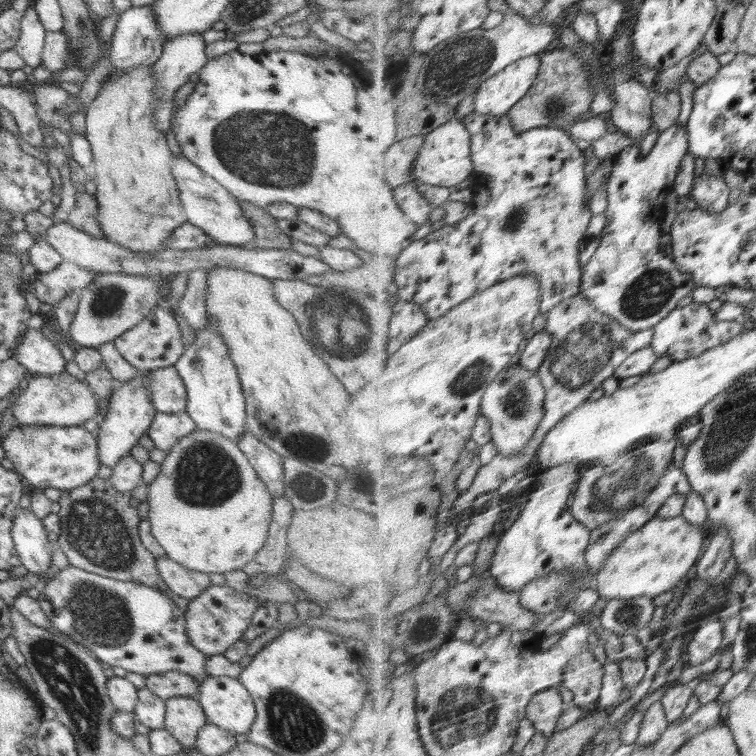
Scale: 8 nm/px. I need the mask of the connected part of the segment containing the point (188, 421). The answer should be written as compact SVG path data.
M156 411L147 434L156 445L156 449L168 453L180 442L180 438L186 438L196 430L196 423L186 411L176 414Z

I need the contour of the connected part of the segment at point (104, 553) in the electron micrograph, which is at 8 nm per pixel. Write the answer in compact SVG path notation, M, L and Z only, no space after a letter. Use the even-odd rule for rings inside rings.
M94 478L74 490L64 490L60 498L61 533L55 547L62 550L71 566L124 582L140 582L168 592L157 567L156 557L144 548L139 535L137 508L130 506L131 492L116 492L109 480Z

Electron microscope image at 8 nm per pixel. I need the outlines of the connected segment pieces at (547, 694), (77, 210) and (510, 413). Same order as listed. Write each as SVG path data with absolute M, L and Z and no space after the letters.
M551 688L538 693L528 707L528 720L534 723L537 731L543 732L550 740L558 730L558 722L567 709L559 688Z
M91 190L76 194L76 206L70 211L68 220L70 226L84 232L86 235L104 239L104 232L98 226L98 203Z
M521 363L503 370L503 373L487 388L483 400L483 414L490 418L493 442L497 450L512 457L524 453L540 429L547 413L546 388L536 370L524 368Z

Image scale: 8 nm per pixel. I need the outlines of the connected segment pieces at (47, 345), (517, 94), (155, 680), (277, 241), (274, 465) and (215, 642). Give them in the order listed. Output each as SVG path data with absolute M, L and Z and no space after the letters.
M28 328L13 349L16 362L24 366L30 375L52 376L65 371L67 361L60 349L40 330Z
M532 55L489 78L476 95L474 111L484 115L510 114L531 93L541 66L542 55Z
M179 670L147 676L145 687L162 699L175 696L192 697L198 693L199 680Z
M240 201L239 203L244 216L249 220L250 226L254 230L255 239L251 243L252 246L282 250L291 248L293 241L276 228L277 218L251 202Z
M247 430L240 435L237 443L240 452L246 456L246 460L250 462L250 466L254 468L256 476L260 478L260 482L267 486L268 494L272 500L284 496L284 474L282 466L282 457L274 450L270 450L269 446L262 444L258 438L250 434Z
M227 584L210 585L196 598L189 600L188 610L185 612L185 629L191 645L205 655L223 655L243 636L252 622L252 614L258 612L261 604L262 601L258 598L238 592Z

